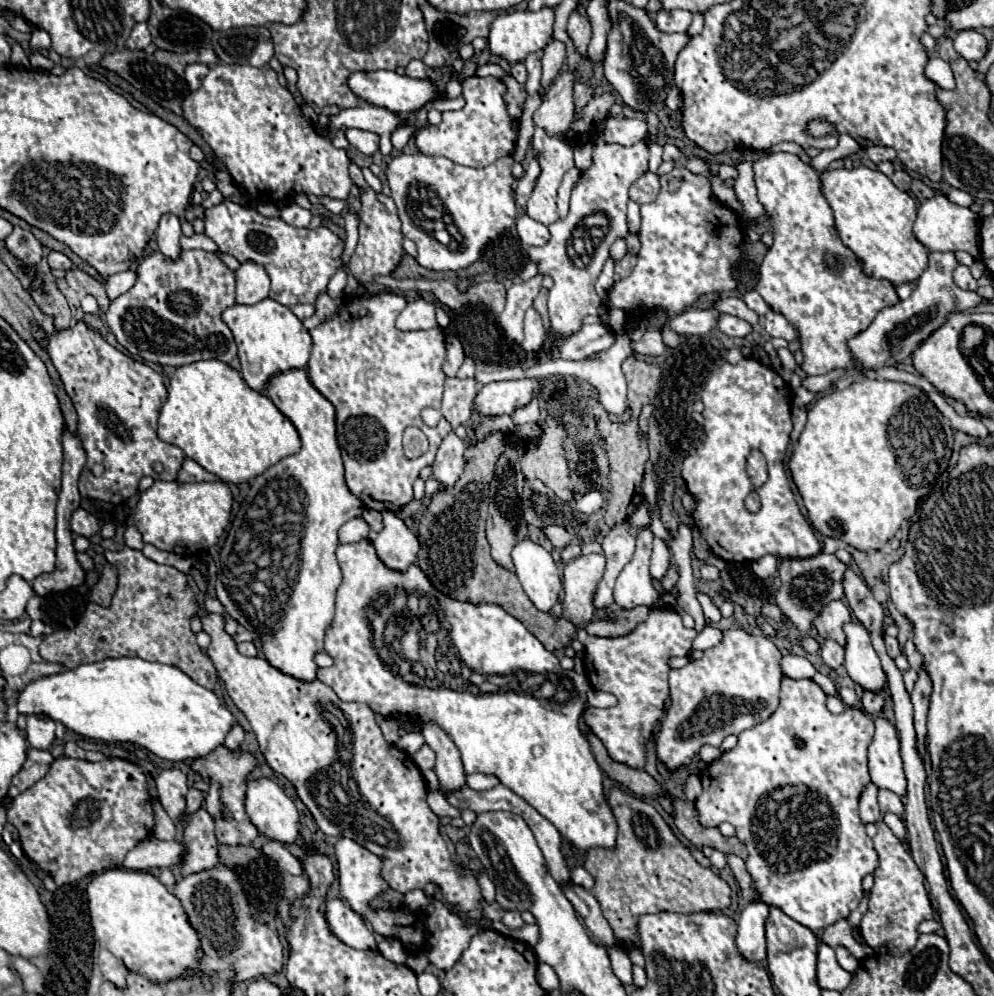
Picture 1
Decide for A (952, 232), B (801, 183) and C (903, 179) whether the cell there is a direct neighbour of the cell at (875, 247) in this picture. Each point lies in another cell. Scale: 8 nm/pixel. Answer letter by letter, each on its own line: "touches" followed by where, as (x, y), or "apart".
A: touches (913, 230)
B: touches (843, 242)
C: touches (898, 187)

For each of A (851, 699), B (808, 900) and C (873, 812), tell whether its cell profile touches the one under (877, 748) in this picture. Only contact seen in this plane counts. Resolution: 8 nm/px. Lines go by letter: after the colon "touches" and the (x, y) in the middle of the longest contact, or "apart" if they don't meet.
A: apart
B: touches (867, 748)
C: touches (874, 784)

